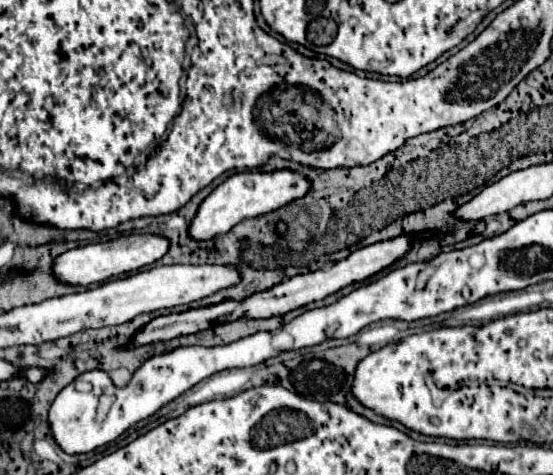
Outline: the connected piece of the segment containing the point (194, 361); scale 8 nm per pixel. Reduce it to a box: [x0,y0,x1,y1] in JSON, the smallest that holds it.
[49,332,279,454]

